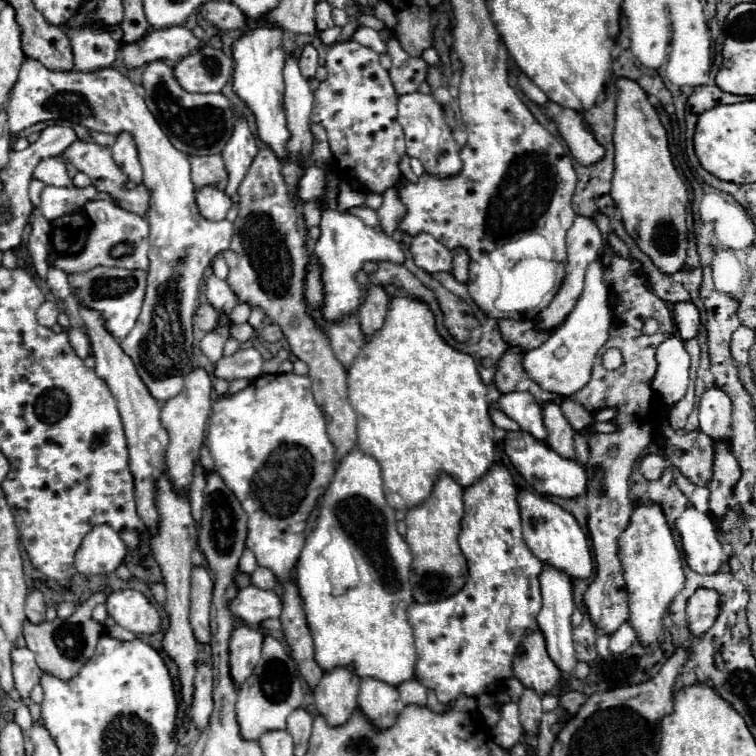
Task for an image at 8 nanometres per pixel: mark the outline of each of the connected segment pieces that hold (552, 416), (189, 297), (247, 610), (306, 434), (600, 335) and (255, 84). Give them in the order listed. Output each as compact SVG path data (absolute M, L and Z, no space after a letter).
M548 403L544 409L544 425L548 429L548 445L566 459L576 459L574 455L574 429L562 415L560 407Z
M24 57L6 113L12 137L38 121L58 119L80 123L92 131L112 135L128 131L134 135L144 169L144 185L152 191L148 213L150 273L142 313L136 327L120 341L120 347L134 361L140 379L156 401L176 397L184 389L184 379L180 377L192 369L192 317L198 307L198 287L204 269L218 253L228 249L234 225L230 221L206 221L200 217L194 201L188 157L174 149L162 133L144 99L136 93L134 83L112 67L90 73L50 71L40 61Z
M254 585L238 589L236 597L230 601L230 613L250 627L256 627L264 619L280 617L280 611L280 597L274 591L262 591Z
M284 373L262 375L254 379L246 389L234 395L220 395L214 401L210 427L206 435L206 447L216 463L216 473L230 485L232 493L242 501L242 509L248 515L246 547L256 555L260 567L274 573L278 583L286 583L292 577L298 555L304 547L306 521L326 487L334 477L334 445L326 435L326 421L310 391L310 377Z
M594 261L586 271L586 285L574 311L562 321L562 325L544 345L524 353L524 371L544 391L558 393L562 397L574 397L574 393L578 393L590 381L596 353L608 341L610 323L612 319L608 313L608 287L604 283L604 267L600 261Z
M270 25L248 27L234 43L232 43L232 57L234 57L234 93L244 101L244 105L254 113L258 139L270 147L270 151L280 159L288 159L286 143L290 139L290 131L286 127L286 113L284 113L284 79L282 69L286 61L286 51L282 47L284 31Z

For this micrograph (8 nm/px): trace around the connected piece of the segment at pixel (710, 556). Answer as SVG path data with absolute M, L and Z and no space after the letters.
M688 507L678 519L676 529L682 539L682 551L692 571L710 575L718 573L728 565L728 555L718 539L718 529L710 515Z

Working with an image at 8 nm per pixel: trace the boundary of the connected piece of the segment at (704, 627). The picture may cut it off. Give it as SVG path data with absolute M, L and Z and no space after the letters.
M696 589L696 593L686 603L688 631L702 637L716 621L720 613L720 595L714 589Z

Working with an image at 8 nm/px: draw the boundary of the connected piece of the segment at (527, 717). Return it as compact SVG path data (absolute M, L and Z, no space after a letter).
M524 689L524 695L520 699L520 723L528 735L538 733L538 725L542 719L542 705L540 695L532 689Z

